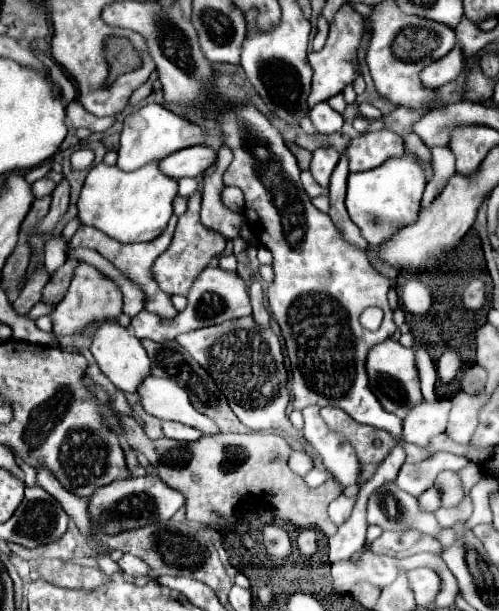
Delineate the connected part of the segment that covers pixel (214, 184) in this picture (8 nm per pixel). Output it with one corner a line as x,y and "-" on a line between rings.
223,145
217,153
217,167
211,175
203,179
203,209
201,209
201,223
213,231
219,231
225,239
235,239
239,235
239,227
243,223
243,215
231,211
221,201
223,181
221,175
231,163
231,151

